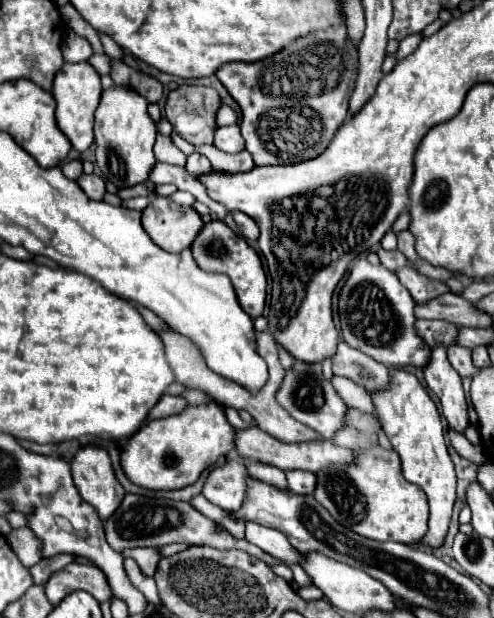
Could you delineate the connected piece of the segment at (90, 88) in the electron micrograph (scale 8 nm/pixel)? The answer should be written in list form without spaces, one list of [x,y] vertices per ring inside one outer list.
[[[78,62],[78,64],[64,64],[62,70],[54,78],[54,88],[52,94],[56,98],[56,122],[60,130],[68,136],[72,146],[78,152],[88,150],[88,146],[94,142],[94,110],[98,108],[100,94],[102,94],[102,84],[100,84],[100,74],[90,66],[88,62]]]

